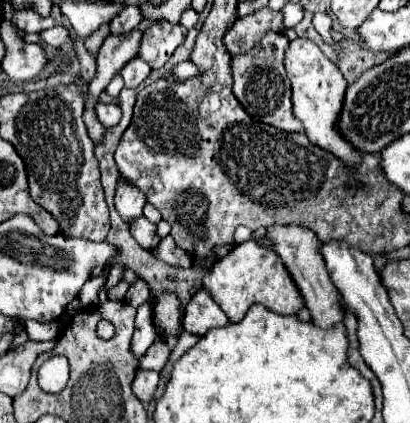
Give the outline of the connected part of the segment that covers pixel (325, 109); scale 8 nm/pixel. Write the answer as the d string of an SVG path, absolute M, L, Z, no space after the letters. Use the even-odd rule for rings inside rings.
M295 38L289 42L289 48L285 52L285 70L293 86L293 114L303 122L307 138L313 144L339 156L351 168L353 164L359 164L361 152L355 150L347 140L343 140L343 136L335 128L339 120L339 112L343 108L343 96L347 88L347 80L343 78L337 64L331 62L315 42L307 38Z

